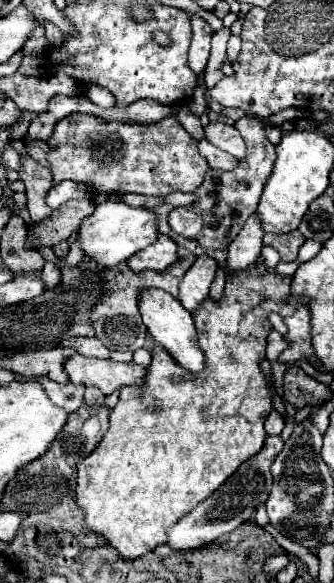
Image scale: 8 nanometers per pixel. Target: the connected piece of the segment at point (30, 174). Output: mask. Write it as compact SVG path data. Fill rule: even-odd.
M22 157L20 179L26 185L31 220L37 223L49 217L52 209L46 205L46 195L52 187L52 173L46 167L38 167L38 163L34 163L34 159Z

